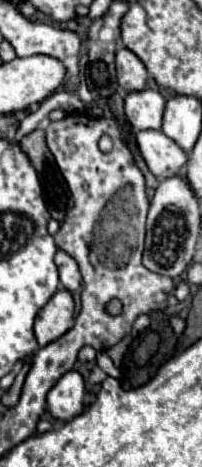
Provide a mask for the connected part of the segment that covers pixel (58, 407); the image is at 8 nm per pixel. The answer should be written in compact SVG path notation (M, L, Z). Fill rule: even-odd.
M68 371L48 393L48 411L58 421L70 421L84 411L84 381L76 371Z

